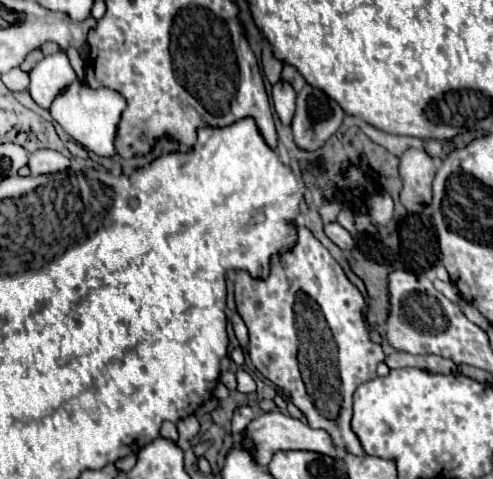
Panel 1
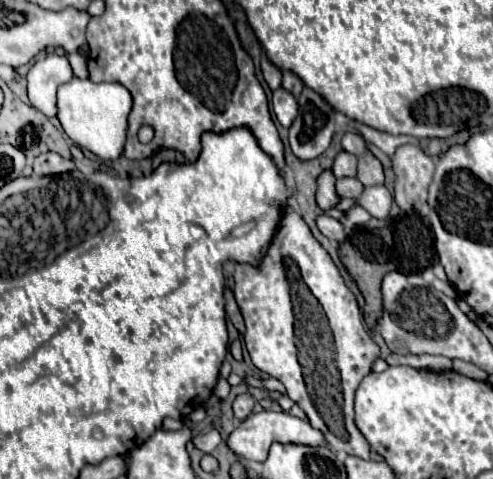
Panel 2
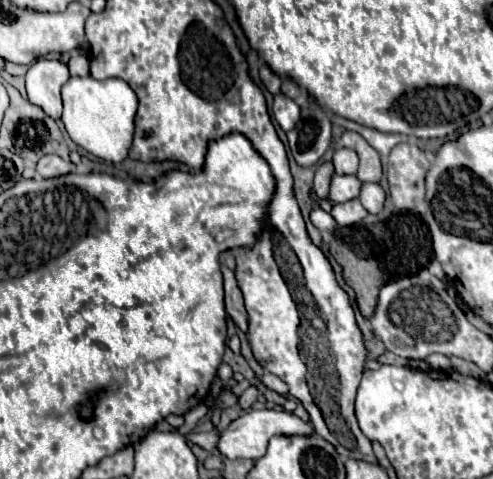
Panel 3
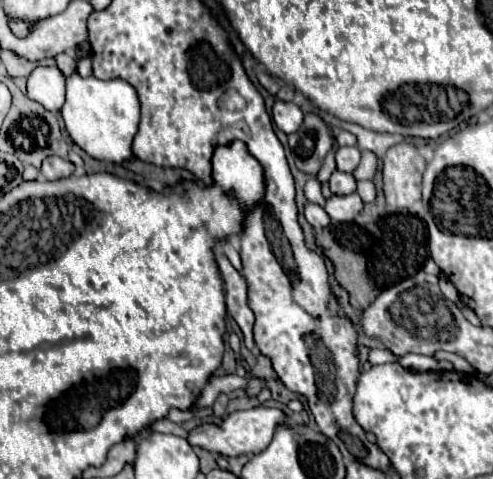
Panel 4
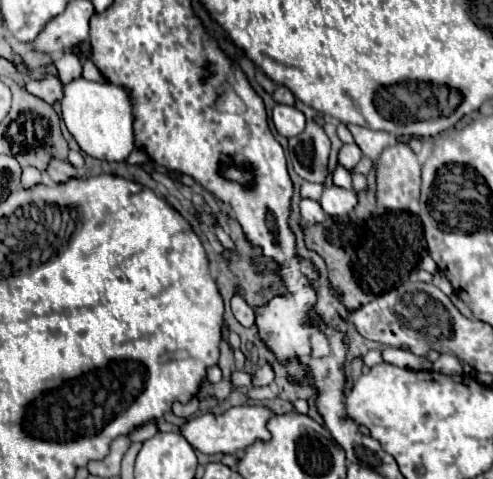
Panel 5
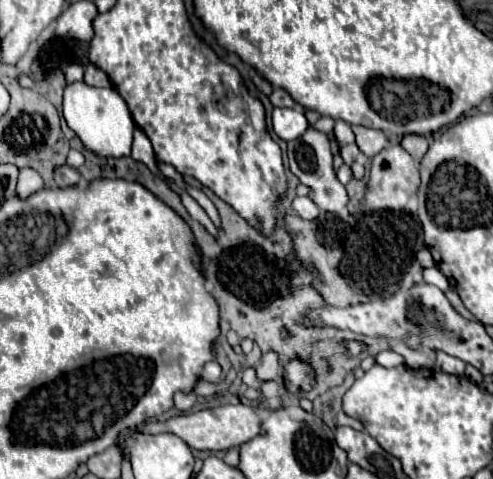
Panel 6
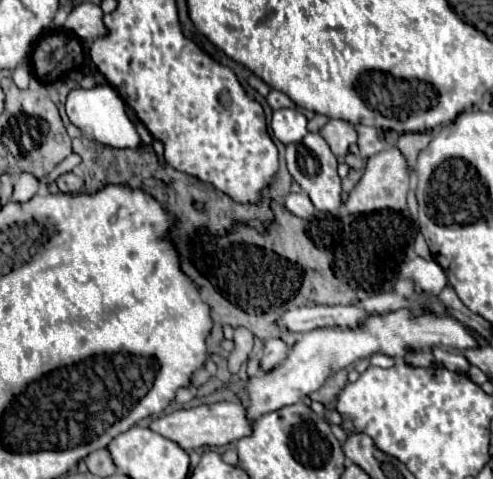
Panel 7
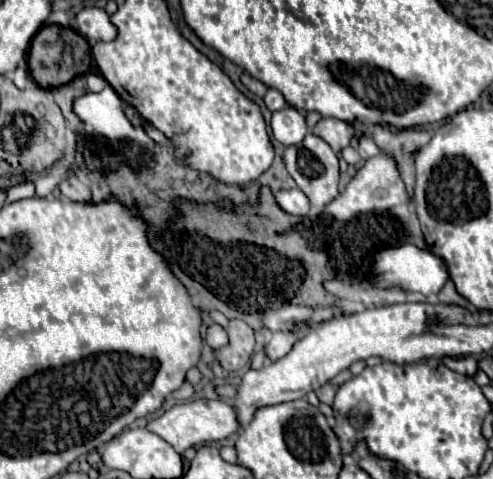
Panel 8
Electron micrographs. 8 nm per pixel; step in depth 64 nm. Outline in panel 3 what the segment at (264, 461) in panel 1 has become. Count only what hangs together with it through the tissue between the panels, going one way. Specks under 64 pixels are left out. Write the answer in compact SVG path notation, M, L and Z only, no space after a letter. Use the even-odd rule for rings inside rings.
M262 408L262 410L248 410L246 414L238 416L236 420L232 420L226 428L226 432L220 434L216 448L220 450L222 456L234 460L234 458L250 458L250 460L258 460L264 456L266 448L268 448L268 440L276 434L284 434L284 436L296 436L296 434L314 434L314 430L310 428L310 424L302 422L298 416L286 412L286 410L270 410L270 408Z

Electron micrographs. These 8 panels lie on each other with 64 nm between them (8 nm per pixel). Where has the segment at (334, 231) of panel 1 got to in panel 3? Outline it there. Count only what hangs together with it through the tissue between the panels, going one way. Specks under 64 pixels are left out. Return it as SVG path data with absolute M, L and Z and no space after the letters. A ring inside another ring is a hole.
M314 206L310 210L310 220L318 230L324 230L324 232L334 232L336 230L336 222L332 220L332 216L328 212L324 212L322 208L318 208L318 206Z

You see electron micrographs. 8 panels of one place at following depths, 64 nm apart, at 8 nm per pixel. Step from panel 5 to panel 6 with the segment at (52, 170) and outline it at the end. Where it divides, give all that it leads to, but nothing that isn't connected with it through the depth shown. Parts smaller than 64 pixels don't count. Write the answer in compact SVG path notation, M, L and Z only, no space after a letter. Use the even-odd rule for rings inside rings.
M60 166L54 172L54 180L60 188L68 188L68 186L76 186L80 182L80 174L78 174L78 170L74 170L70 166Z

